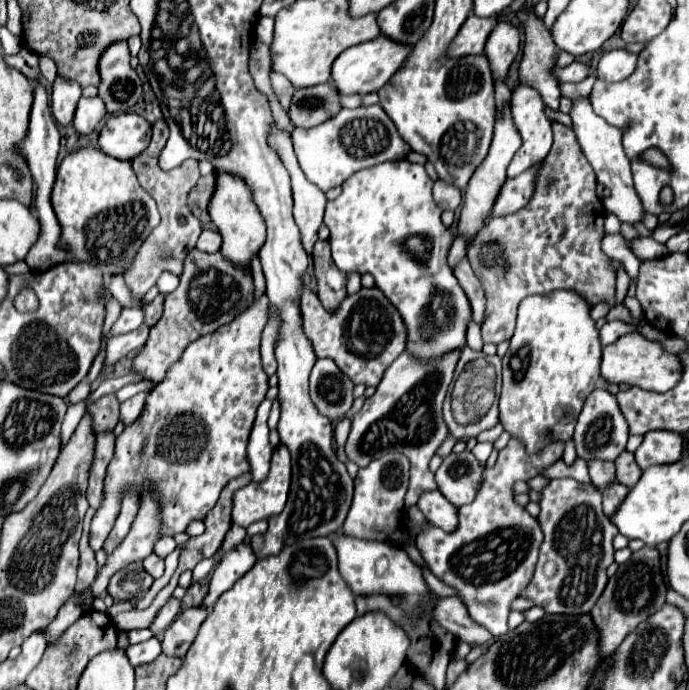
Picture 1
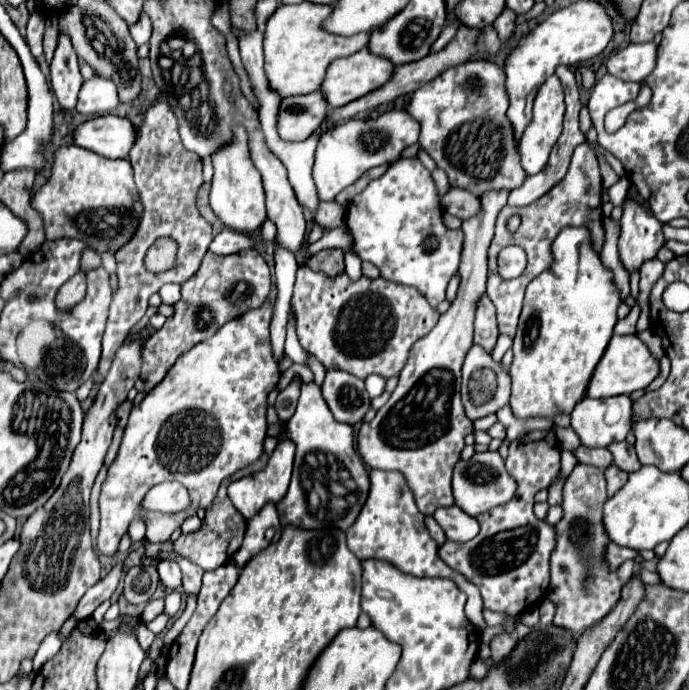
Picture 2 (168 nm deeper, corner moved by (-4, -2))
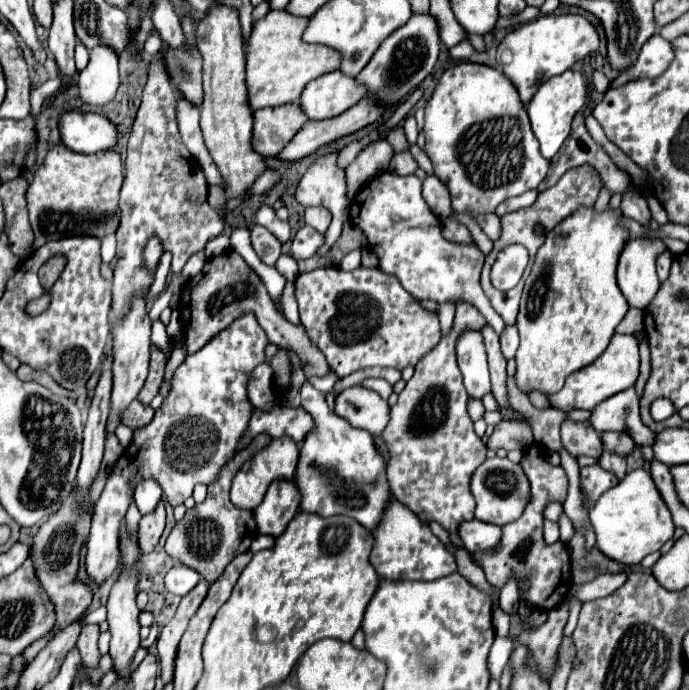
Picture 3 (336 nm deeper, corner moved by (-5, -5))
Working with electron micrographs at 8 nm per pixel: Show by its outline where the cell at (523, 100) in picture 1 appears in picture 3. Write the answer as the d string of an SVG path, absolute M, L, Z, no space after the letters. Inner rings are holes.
M566 70L564 74L558 74L558 76L552 76L550 80L546 80L538 88L532 102L526 106L528 116L530 116L530 124L532 124L532 132L538 138L540 152L546 160L552 160L554 154L564 144L564 140L568 138L572 118L584 106L586 96L588 96L588 88L586 88L584 76L578 70Z

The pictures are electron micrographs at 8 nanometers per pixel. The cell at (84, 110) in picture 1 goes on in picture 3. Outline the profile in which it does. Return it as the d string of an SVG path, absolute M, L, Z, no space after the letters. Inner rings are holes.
M96 46L90 52L88 66L80 72L78 92L84 104L106 106L118 92L118 56L108 46Z

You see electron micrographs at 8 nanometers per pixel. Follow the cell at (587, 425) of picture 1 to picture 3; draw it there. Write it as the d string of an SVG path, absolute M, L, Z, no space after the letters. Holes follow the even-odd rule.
M634 386L618 392L616 396L600 402L588 420L598 434L604 432L628 432L636 444L652 444L654 432L642 424L638 412L638 396Z

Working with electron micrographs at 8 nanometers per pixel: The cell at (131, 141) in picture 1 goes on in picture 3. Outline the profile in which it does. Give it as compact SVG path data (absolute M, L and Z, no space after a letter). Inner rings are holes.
M72 110L60 116L60 138L74 152L94 154L114 150L118 142L116 124L96 112Z

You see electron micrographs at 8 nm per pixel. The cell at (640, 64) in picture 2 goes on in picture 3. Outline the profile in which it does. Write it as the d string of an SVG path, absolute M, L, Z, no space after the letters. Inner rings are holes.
M654 34L640 50L634 64L630 64L620 76L614 80L614 84L624 84L630 80L640 78L656 78L660 76L672 62L672 46L668 40L664 40L660 34Z

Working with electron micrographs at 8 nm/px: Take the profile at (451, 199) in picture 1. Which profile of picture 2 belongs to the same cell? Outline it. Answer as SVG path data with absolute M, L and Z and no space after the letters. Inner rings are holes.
M449 189L449 193L441 199L441 207L445 213L459 217L465 221L467 217L475 217L481 211L481 201L469 191L463 189Z

